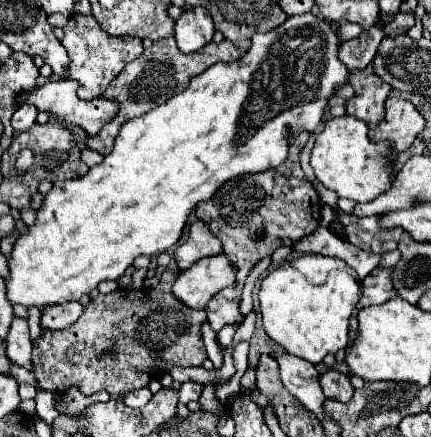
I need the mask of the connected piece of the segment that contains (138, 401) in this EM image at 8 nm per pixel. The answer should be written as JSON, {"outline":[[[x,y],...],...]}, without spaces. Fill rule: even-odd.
{"outline":[[[140,388],[125,394],[123,402],[131,408],[142,408],[152,398],[152,392],[148,388]]]}

